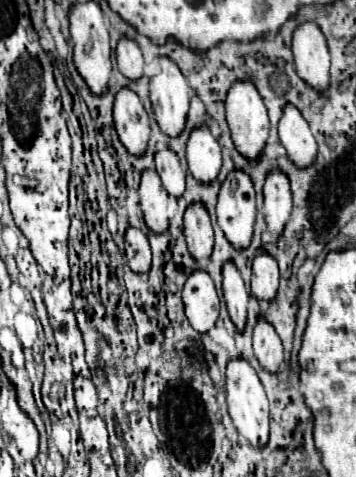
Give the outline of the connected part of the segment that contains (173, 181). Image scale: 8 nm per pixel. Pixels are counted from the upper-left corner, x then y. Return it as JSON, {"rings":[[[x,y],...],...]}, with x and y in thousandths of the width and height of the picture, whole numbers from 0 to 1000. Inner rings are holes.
{"rings":[[[461,310],[461,314],[438,314],[433,323],[433,340],[438,340],[438,361],[455,373],[455,390],[483,407],[483,411],[506,411],[517,403],[517,373],[522,361],[506,348],[506,335],[494,327],[489,314]]]}

